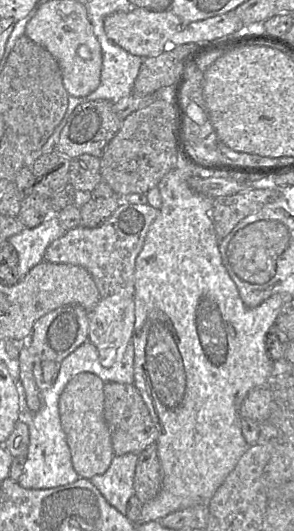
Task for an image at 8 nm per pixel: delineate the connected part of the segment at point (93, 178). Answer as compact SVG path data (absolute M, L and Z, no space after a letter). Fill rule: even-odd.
M82 154L71 159L69 183L75 190L91 192L101 180L100 158Z

